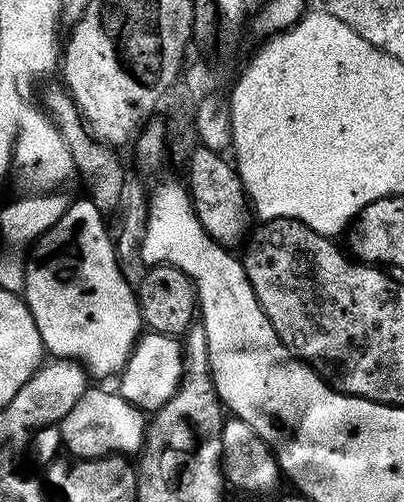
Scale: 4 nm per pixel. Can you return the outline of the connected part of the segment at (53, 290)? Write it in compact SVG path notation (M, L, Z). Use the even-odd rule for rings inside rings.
M82 200L82 202L74 201L69 209L65 211L64 216L50 230L45 231L32 247L25 264L25 288L23 291L25 303L29 305L29 311L35 320L35 328L39 328L39 336L43 340L46 351L57 360L76 360L80 362L92 377L94 374L97 378L109 378L112 374L114 376L120 375L132 356L133 347L136 345L138 338L143 334L143 323L141 321L141 309L137 303L137 292L134 283L129 283L125 279L124 272L121 271L122 259L117 253L114 235L111 230L109 234L108 228L105 227L105 218L106 215L98 210L93 202L88 200Z

